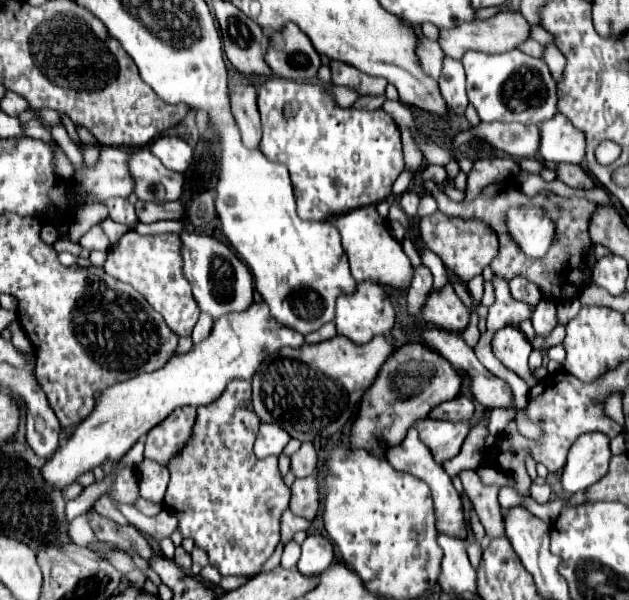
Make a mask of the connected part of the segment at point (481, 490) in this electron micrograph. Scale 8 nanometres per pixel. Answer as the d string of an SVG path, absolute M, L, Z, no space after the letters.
M476 470L460 472L460 480L464 484L466 496L474 504L474 510L476 510L482 526L486 528L486 534L490 538L502 536L504 534L504 518L502 518L502 508L498 504L498 486L482 484Z

